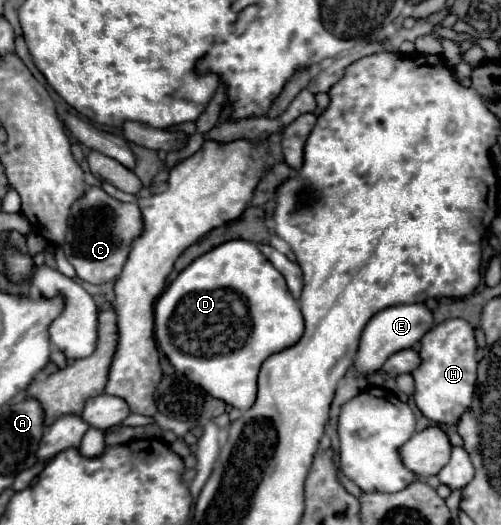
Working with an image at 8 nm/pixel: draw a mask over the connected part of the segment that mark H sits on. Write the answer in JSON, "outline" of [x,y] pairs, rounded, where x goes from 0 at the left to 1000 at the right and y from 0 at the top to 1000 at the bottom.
{"outline":[[[918,606],[890,610],[866,621],[842,648],[838,648],[838,678],[842,693],[822,709],[830,743],[826,762],[830,773],[842,781],[850,796],[866,808],[906,808],[938,777],[938,762],[950,739],[950,648],[946,625]]]}

